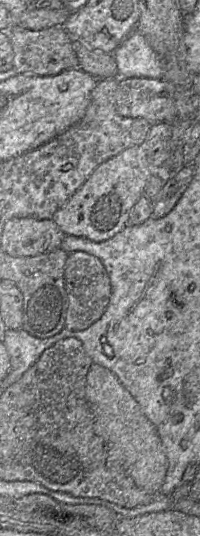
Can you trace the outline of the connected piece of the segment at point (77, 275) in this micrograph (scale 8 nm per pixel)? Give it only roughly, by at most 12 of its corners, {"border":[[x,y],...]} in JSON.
{"border":[[67,258],[65,328],[86,330],[110,302],[100,259]]}

